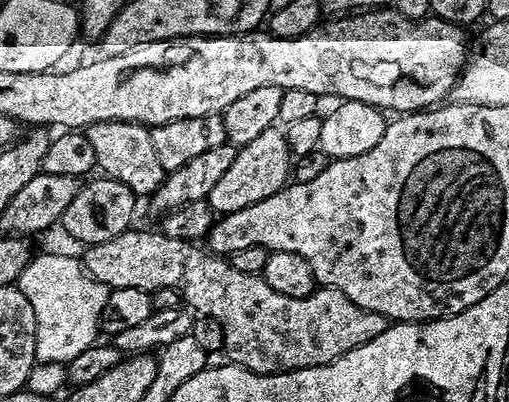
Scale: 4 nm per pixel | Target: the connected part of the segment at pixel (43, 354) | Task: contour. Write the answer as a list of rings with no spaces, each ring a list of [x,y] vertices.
[[[62,252],[35,255],[18,275],[16,287],[32,302],[32,314],[36,314],[37,363],[69,365],[76,354],[88,350],[99,339],[104,302],[108,302],[111,289],[92,279],[77,255],[65,256]]]

